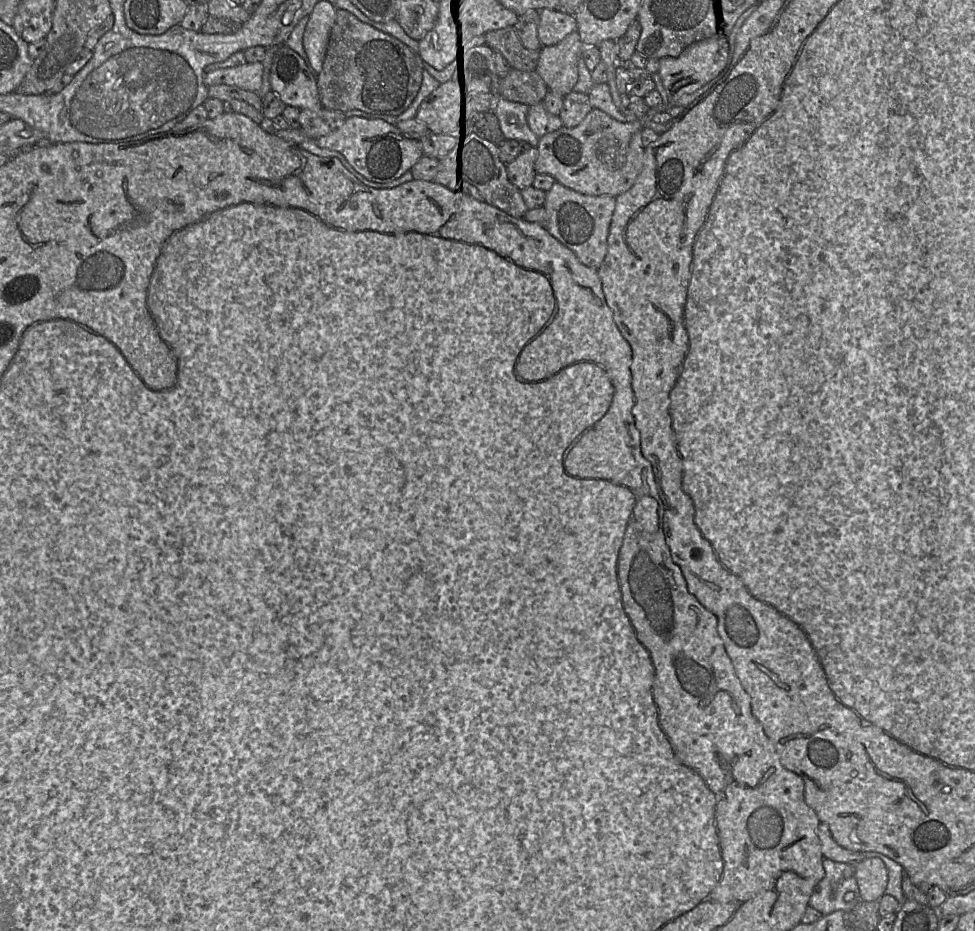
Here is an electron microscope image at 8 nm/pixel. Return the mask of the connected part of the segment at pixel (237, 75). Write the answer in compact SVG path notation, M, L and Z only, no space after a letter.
M261 62L218 69L205 74L204 84L207 87L224 84L258 92L262 86L262 70Z

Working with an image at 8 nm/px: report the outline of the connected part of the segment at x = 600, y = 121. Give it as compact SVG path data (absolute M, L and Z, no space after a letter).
M660 104L649 108L646 116L639 120L621 123L593 108L578 126L562 126L539 139L536 173L550 175L556 182L581 194L617 197L633 186L642 171L645 151L642 122L652 121L655 114L665 111L667 108Z

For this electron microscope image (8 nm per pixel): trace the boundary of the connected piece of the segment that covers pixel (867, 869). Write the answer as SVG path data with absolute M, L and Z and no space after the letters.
M871 857L856 863L854 877L863 901L879 901L886 894L888 872L881 859Z

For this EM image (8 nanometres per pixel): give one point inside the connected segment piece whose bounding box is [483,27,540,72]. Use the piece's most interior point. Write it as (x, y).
(506, 42)

